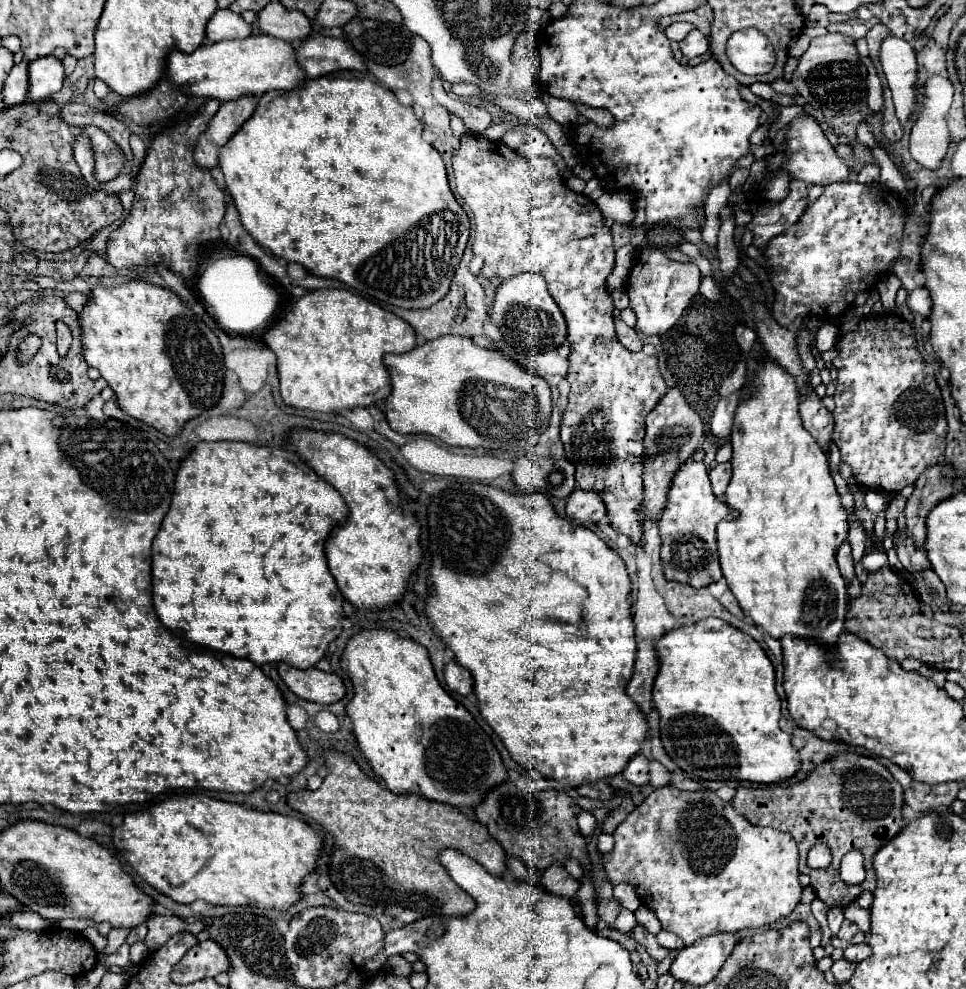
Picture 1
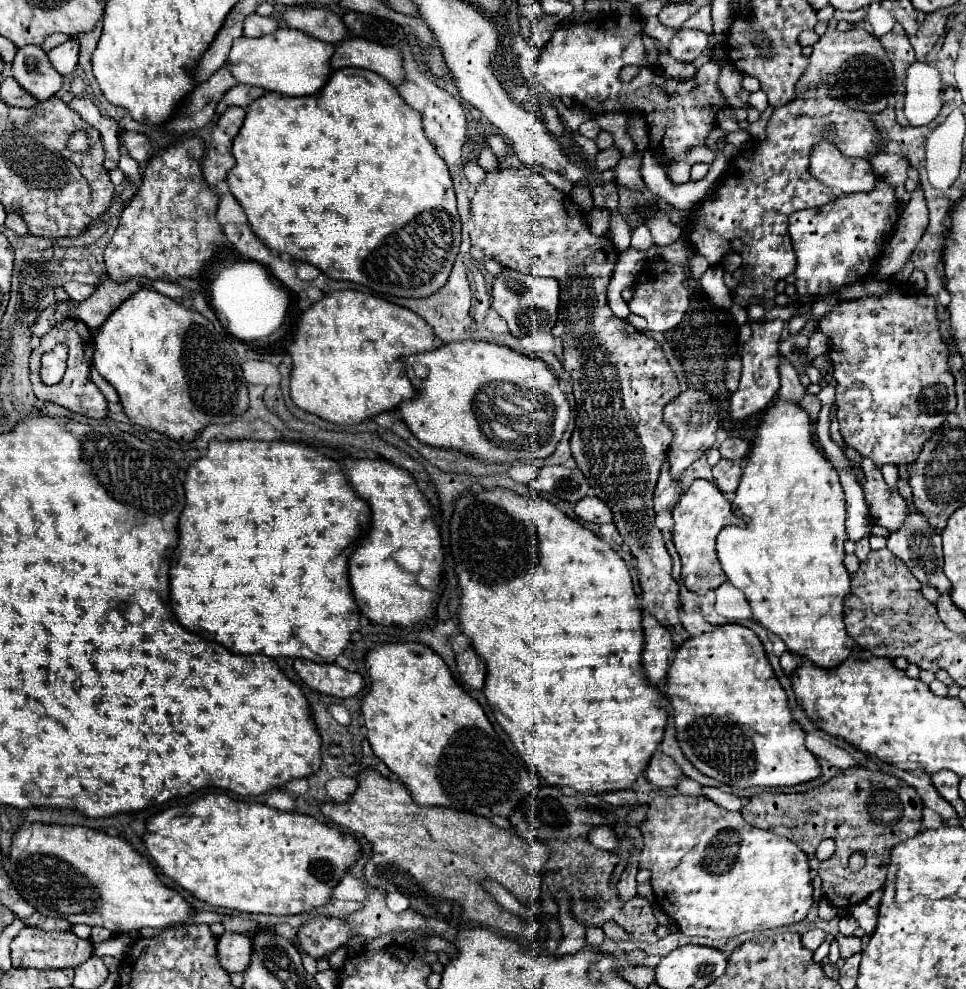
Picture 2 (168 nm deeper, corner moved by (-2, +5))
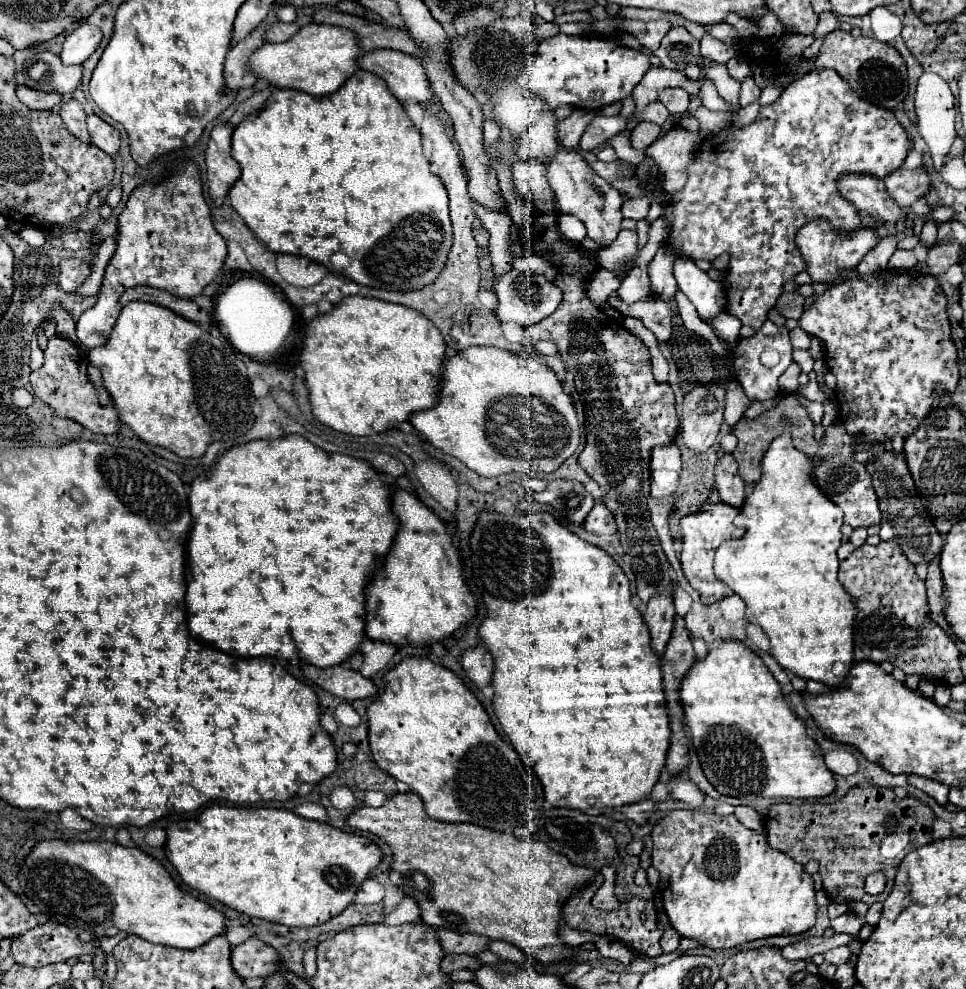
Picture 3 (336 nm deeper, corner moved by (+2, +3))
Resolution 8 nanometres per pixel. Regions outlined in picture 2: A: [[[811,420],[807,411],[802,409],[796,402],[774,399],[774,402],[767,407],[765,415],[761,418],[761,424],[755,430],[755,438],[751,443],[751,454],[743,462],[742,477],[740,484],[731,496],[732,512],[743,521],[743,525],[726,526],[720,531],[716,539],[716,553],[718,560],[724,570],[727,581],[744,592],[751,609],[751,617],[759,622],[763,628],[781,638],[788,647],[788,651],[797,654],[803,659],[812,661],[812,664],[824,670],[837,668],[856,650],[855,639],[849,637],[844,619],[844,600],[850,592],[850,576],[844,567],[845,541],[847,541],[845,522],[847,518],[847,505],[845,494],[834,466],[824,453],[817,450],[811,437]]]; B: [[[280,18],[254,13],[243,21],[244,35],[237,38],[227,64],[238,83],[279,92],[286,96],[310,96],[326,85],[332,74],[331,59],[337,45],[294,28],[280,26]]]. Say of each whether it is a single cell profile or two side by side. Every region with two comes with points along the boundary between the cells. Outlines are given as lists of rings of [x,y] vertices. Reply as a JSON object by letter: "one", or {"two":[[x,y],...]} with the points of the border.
{"A":"one","B":{"two":[[280,28],[258,37],[245,36]]}}

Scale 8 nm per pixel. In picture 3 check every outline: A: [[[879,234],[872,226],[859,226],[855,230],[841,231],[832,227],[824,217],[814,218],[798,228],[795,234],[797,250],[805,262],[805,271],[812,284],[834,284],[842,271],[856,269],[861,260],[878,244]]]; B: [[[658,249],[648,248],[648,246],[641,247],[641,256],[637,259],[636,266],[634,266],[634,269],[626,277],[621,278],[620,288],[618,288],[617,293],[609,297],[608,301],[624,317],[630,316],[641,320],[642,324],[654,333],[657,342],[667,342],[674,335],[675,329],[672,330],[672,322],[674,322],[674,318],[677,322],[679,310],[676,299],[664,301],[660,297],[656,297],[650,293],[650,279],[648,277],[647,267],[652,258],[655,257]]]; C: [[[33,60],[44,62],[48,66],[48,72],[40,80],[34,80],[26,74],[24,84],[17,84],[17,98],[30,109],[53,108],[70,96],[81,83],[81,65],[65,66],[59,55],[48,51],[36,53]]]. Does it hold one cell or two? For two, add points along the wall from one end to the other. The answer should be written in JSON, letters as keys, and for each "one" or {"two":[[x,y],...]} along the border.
{"A":"one","B":{"two":[[617,293],[625,303],[632,303],[650,295]]},"C":{"two":[[24,84],[44,92],[56,92],[64,97]]}}

